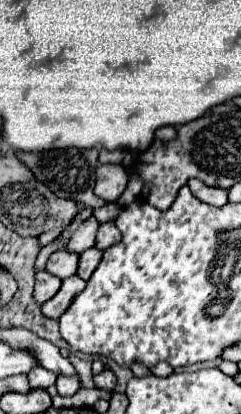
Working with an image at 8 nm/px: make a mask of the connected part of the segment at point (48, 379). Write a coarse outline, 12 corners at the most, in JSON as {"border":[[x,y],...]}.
{"border":[[35,368],[29,376],[31,388],[49,388],[55,384],[55,374]]}

